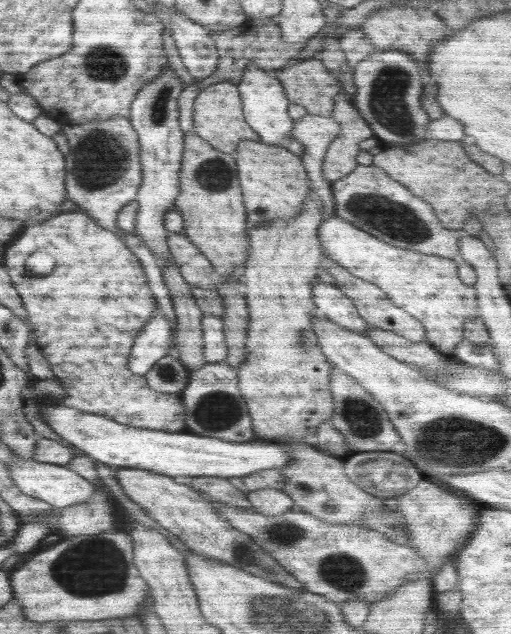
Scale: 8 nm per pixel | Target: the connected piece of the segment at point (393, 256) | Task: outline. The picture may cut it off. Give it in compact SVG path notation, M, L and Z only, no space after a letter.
M336 215L324 220L318 227L317 236L325 255L354 277L377 285L394 305L404 308L422 323L427 342L440 353L453 356L460 340L464 339L464 323L480 318L476 290L462 283L457 270L458 261L398 249Z

